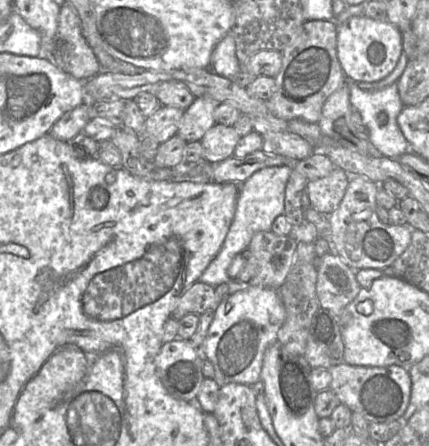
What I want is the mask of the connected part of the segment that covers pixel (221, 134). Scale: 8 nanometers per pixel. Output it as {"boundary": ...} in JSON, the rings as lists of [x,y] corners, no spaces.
{"boundary":[[[214,124],[201,139],[203,159],[219,163],[230,158],[240,138],[233,126]]]}

